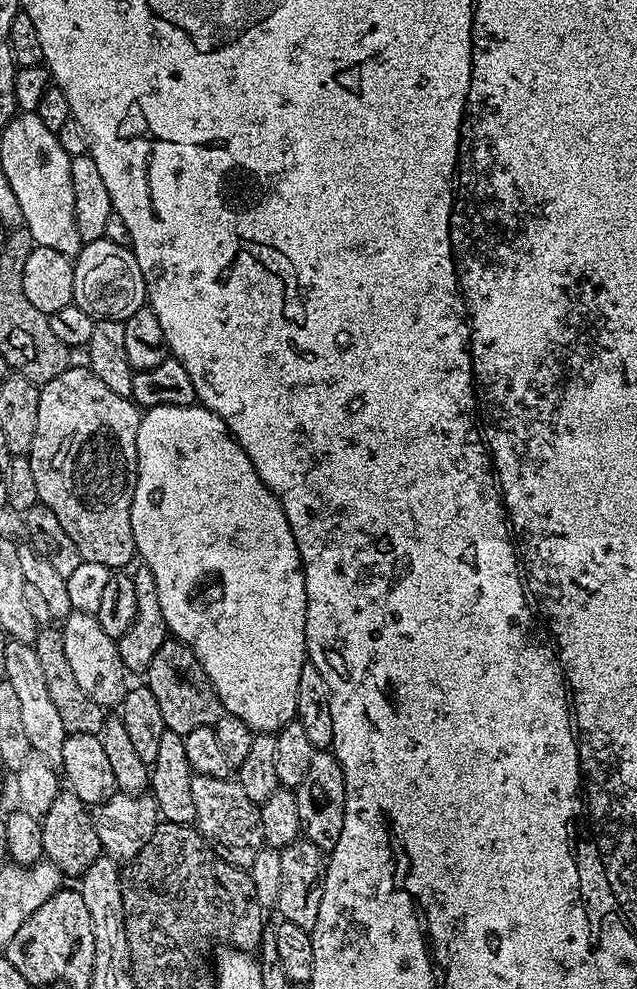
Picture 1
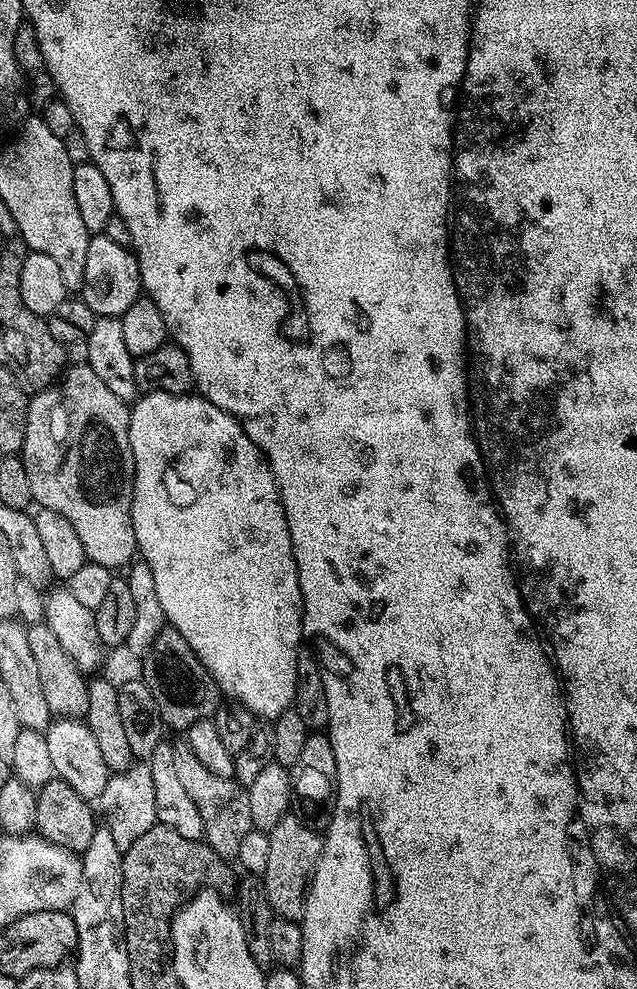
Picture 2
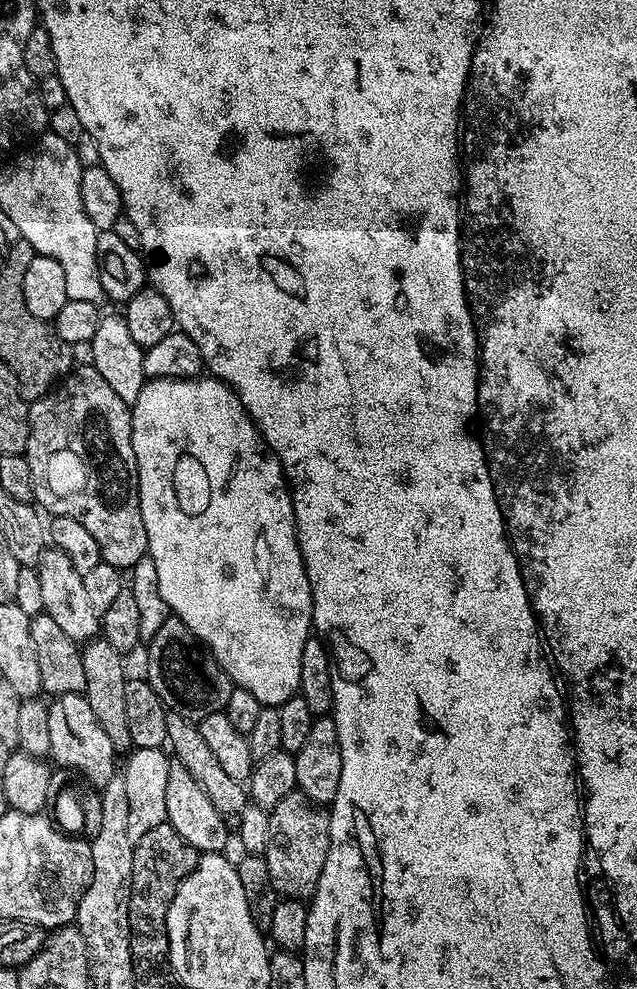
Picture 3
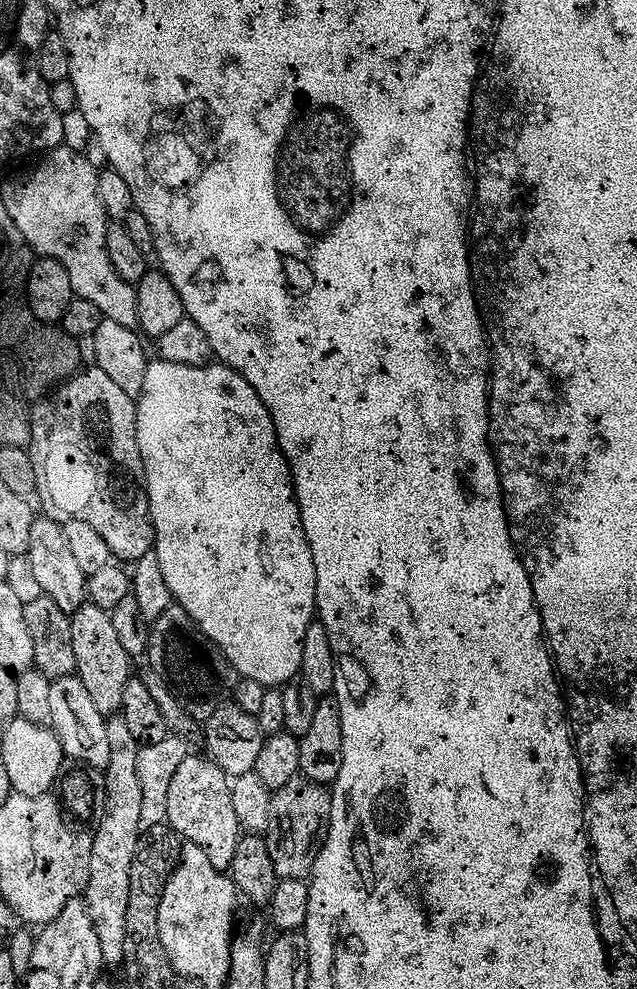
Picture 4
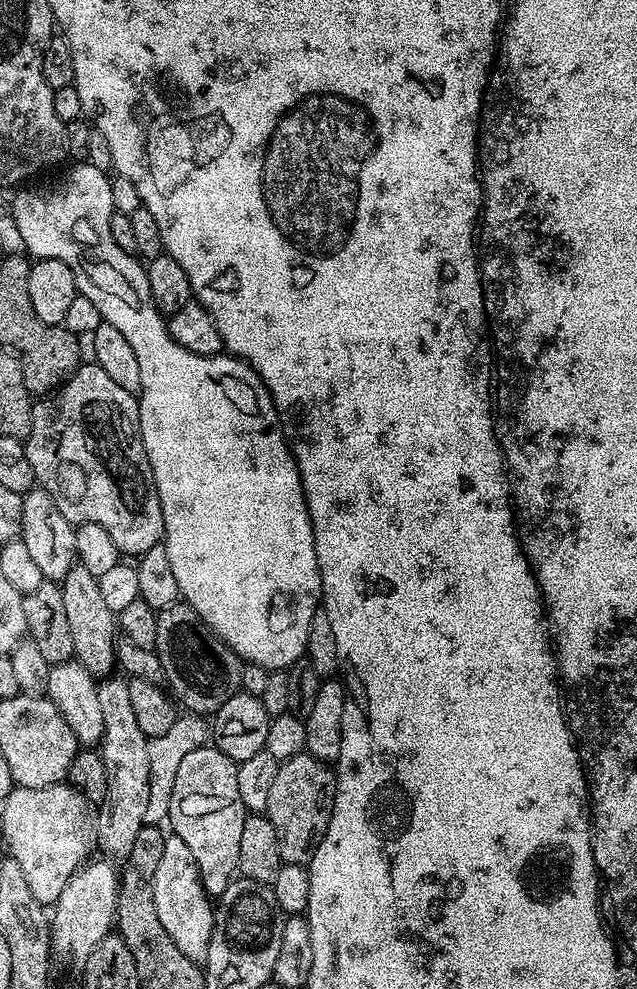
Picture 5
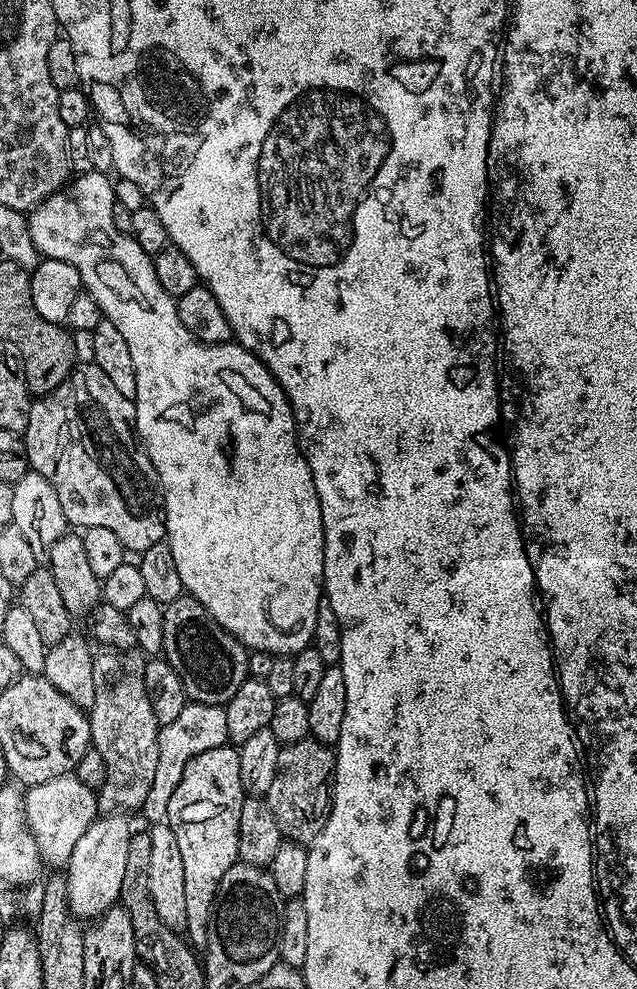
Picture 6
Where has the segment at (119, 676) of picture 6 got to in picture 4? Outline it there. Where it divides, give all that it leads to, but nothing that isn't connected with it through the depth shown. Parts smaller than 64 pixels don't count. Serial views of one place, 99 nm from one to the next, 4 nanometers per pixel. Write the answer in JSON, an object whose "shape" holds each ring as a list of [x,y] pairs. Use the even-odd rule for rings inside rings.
{"shape":[[[120,714],[108,720],[108,737],[110,762],[102,769],[102,811],[95,821],[96,832],[91,833],[90,878],[82,893],[82,900],[90,914],[90,922],[94,922],[94,932],[98,934],[98,946],[102,946],[104,964],[120,966],[124,963],[126,946],[126,902],[130,902],[130,866],[134,862],[136,844],[142,835],[142,789],[138,782],[140,745],[136,743],[134,734],[130,734]]]}

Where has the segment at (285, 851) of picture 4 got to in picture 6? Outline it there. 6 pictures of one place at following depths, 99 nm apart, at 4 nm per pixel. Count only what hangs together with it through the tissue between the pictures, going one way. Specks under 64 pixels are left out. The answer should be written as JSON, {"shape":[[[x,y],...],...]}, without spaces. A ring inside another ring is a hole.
{"shape":[[[305,738],[286,744],[278,754],[278,770],[274,774],[274,782],[270,782],[270,790],[266,797],[270,810],[274,810],[274,819],[278,821],[278,830],[285,841],[310,846],[322,834],[322,826],[328,821],[330,811],[330,785],[336,774],[336,754],[329,745],[321,740]]]}

